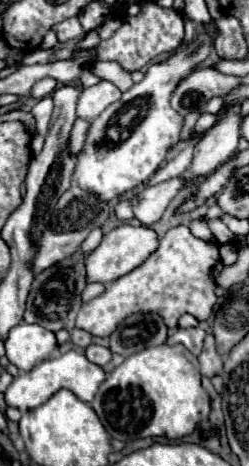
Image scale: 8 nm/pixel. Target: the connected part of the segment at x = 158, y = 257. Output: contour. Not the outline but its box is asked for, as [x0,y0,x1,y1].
[77,225,221,337]

